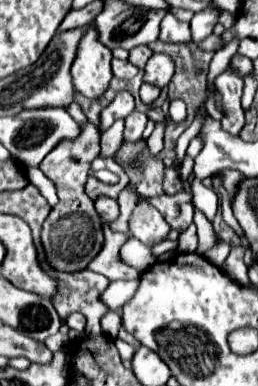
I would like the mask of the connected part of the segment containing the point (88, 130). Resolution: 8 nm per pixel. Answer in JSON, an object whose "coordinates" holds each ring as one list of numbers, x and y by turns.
{"coordinates":[[86,121,80,125,80,135,76,139,60,141,48,153,48,157,44,157,44,161,40,163,40,169,44,171,44,175,54,181,54,185,58,189,58,199,60,199,44,223,44,229,42,229,42,241,44,243,42,245,48,245,48,233,52,233,54,223,58,223,64,217,76,215,76,213,80,213,82,217,88,217,88,221,92,221,92,229,96,229,96,237,100,237,100,243,102,243,102,219,100,219,100,215,96,215,94,201,84,193,90,163,98,157,98,153,100,153,100,131,96,129,96,125,92,121]]}

